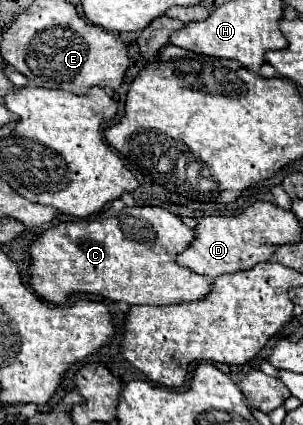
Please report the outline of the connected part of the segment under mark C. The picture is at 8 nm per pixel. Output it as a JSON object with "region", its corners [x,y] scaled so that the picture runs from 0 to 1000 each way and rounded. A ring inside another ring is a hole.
{"region":[[[347,487],[300,515],[201,520],[96,572],[96,671],[168,713],[215,713],[241,689],[307,689],[426,718],[571,718],[670,704],[696,680],[696,656],[578,619],[578,600],[630,562],[637,544],[538,487]]]}

